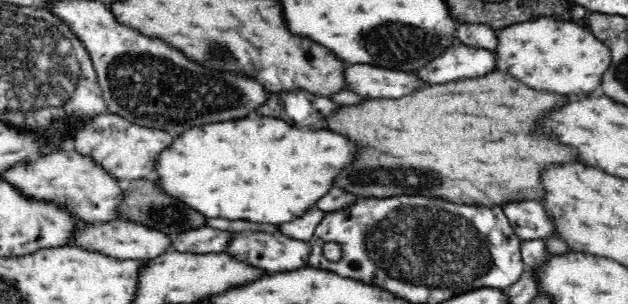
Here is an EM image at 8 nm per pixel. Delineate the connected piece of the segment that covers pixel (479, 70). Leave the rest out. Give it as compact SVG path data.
M455 46L437 56L431 66L419 70L419 76L429 84L447 84L457 80L479 78L497 72L497 54L483 48Z

